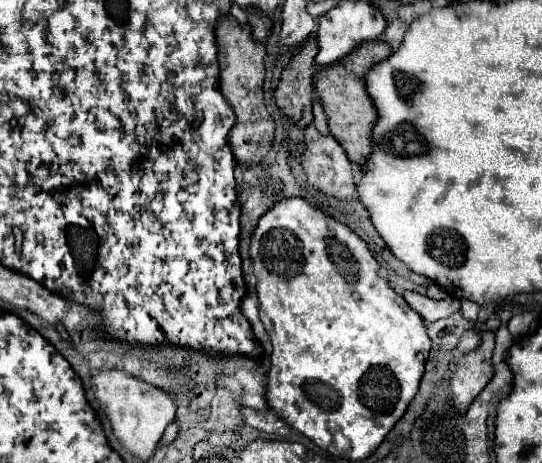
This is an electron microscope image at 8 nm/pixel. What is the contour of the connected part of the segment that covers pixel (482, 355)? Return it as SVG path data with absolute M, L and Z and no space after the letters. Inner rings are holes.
M487 331L483 335L483 343L473 349L471 353L455 359L455 371L451 373L451 401L455 407L463 413L467 405L483 391L483 387L489 383L493 377L493 345L495 345L495 335Z

